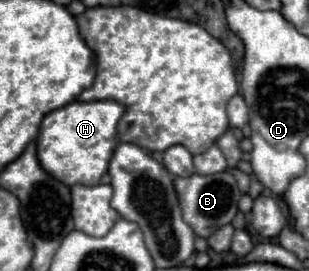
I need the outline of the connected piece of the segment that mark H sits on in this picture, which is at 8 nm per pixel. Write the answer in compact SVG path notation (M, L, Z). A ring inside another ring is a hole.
M73 101L65 107L45 115L41 129L39 129L39 137L37 137L37 159L39 159L41 167L45 167L45 171L49 171L49 175L53 175L53 179L61 179L61 183L65 183L67 187L71 187L75 183L97 185L101 181L101 175L107 171L109 159L117 145L115 127L117 127L117 121L121 119L123 111L125 111L125 107L117 101L91 101L91 103Z

